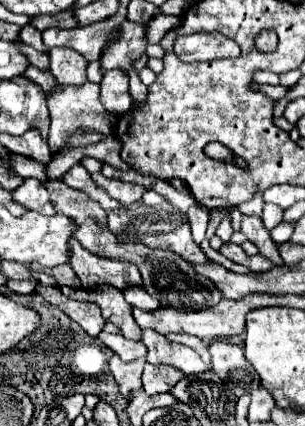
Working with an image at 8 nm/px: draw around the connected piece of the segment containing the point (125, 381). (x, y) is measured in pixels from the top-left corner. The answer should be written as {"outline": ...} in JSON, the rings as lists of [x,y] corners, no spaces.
{"outline":[[[117,354],[109,360],[109,368],[111,368],[111,374],[115,376],[115,382],[121,390],[121,394],[125,398],[131,396],[133,390],[141,388],[141,372],[143,372],[143,366],[145,366],[145,358],[137,358],[133,362],[123,362]]]}

